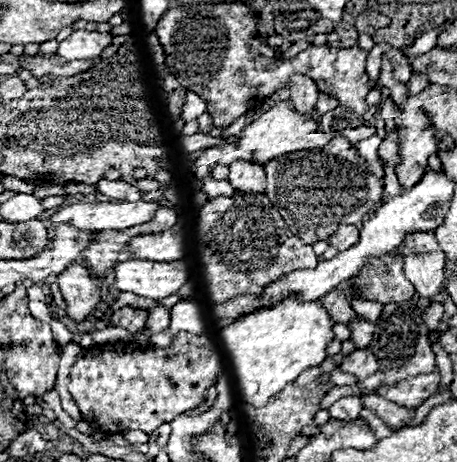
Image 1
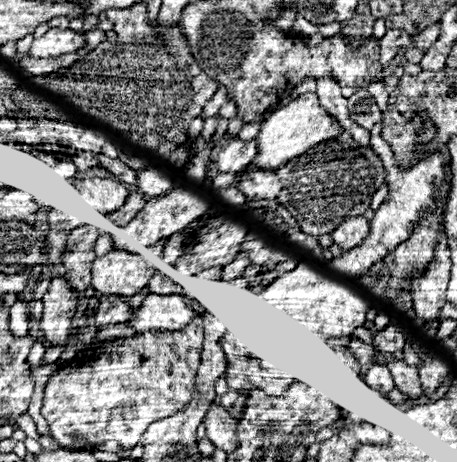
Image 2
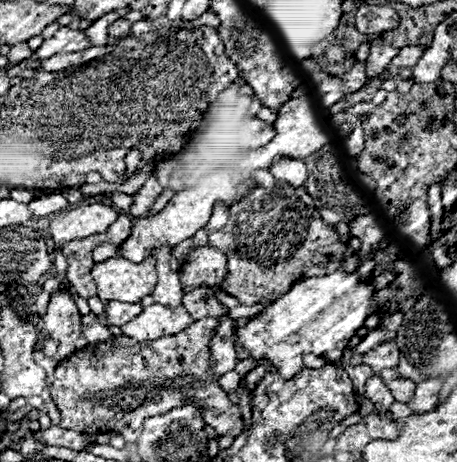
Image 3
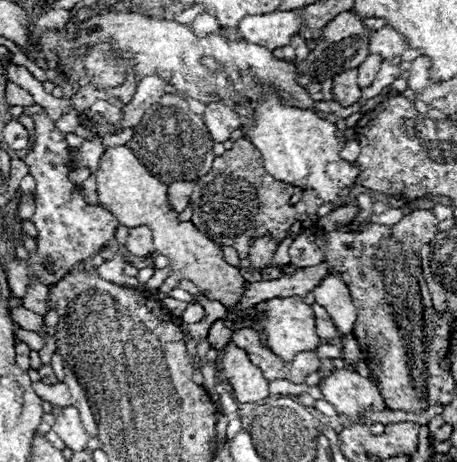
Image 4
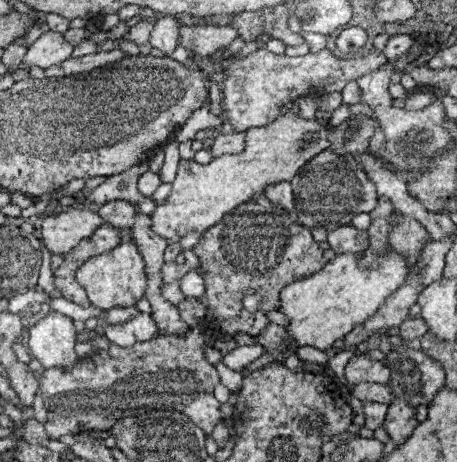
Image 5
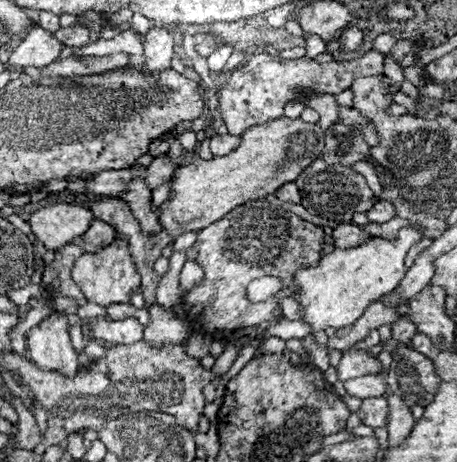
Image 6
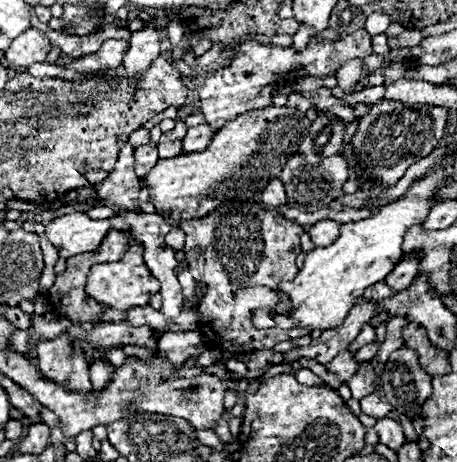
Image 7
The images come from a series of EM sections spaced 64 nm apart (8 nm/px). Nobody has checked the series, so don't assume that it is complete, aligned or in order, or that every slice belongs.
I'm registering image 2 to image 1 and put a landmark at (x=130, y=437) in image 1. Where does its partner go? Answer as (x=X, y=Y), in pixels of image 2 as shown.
(x=108, y=447)

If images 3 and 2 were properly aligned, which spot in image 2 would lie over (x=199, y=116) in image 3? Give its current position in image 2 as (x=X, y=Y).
(x=175, y=139)

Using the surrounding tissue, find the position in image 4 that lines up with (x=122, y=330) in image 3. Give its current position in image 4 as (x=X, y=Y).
(x=345, y=328)

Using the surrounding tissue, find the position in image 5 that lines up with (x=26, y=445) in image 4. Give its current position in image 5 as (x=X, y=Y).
(x=40, y=2)

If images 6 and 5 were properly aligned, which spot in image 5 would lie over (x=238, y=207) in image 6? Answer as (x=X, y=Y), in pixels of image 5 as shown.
(x=232, y=214)

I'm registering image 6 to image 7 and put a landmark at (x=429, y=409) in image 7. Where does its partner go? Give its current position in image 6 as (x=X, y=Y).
(x=439, y=406)

